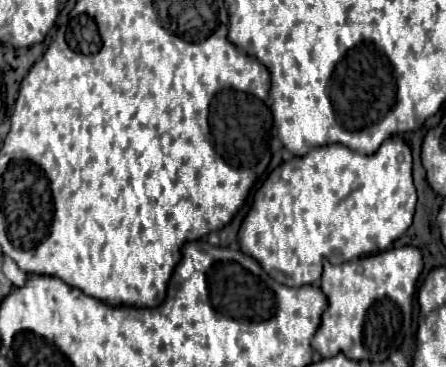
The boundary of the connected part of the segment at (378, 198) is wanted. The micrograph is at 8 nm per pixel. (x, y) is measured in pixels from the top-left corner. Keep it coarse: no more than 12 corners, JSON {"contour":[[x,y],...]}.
{"contour":[[402,137],[278,165],[240,249],[278,283],[388,249],[412,223]]}

